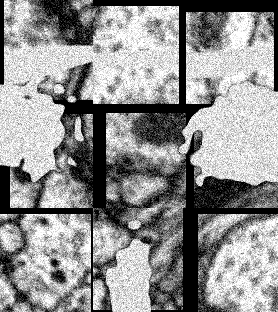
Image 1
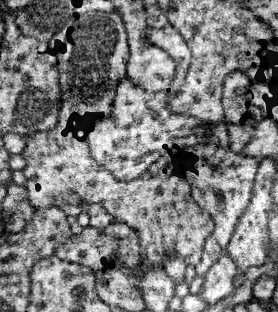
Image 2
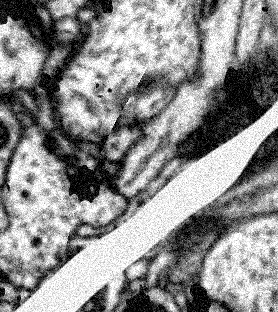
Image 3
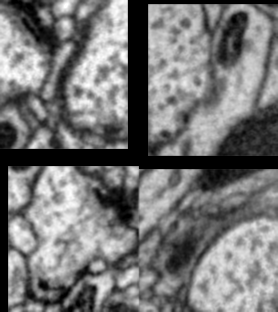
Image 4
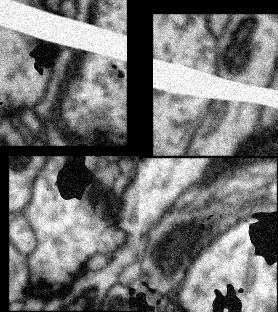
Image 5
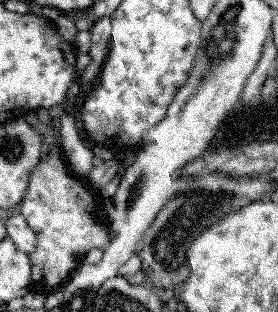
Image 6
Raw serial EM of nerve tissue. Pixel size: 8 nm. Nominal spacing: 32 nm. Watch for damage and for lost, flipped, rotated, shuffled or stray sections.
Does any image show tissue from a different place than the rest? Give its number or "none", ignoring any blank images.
2

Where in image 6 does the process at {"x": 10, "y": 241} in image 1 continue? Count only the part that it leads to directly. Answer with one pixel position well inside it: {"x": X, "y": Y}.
{"x": 17, "y": 228}

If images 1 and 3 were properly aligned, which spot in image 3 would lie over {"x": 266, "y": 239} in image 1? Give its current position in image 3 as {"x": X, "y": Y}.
{"x": 269, "y": 234}

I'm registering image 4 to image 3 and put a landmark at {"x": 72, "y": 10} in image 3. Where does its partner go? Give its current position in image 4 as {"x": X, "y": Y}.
{"x": 71, "y": 8}

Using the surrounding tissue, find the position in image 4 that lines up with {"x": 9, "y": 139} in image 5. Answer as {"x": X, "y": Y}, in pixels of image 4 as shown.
{"x": 15, "y": 126}

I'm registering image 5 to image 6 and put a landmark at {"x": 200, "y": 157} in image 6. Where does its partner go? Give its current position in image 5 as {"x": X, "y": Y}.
{"x": 202, "y": 181}

